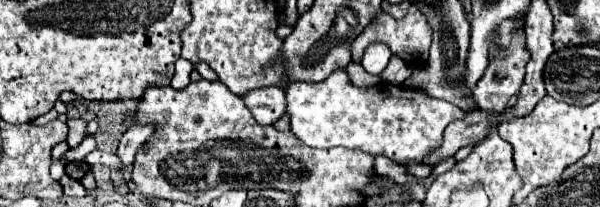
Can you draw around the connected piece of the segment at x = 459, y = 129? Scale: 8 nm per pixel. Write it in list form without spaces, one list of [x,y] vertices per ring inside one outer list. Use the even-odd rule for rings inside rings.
[[[471,110],[465,114],[465,118],[451,122],[443,132],[443,144],[429,152],[423,160],[423,164],[435,166],[445,158],[455,156],[455,152],[463,146],[471,146],[473,142],[479,142],[485,138],[485,130],[489,128],[489,118],[481,114],[481,110]]]

